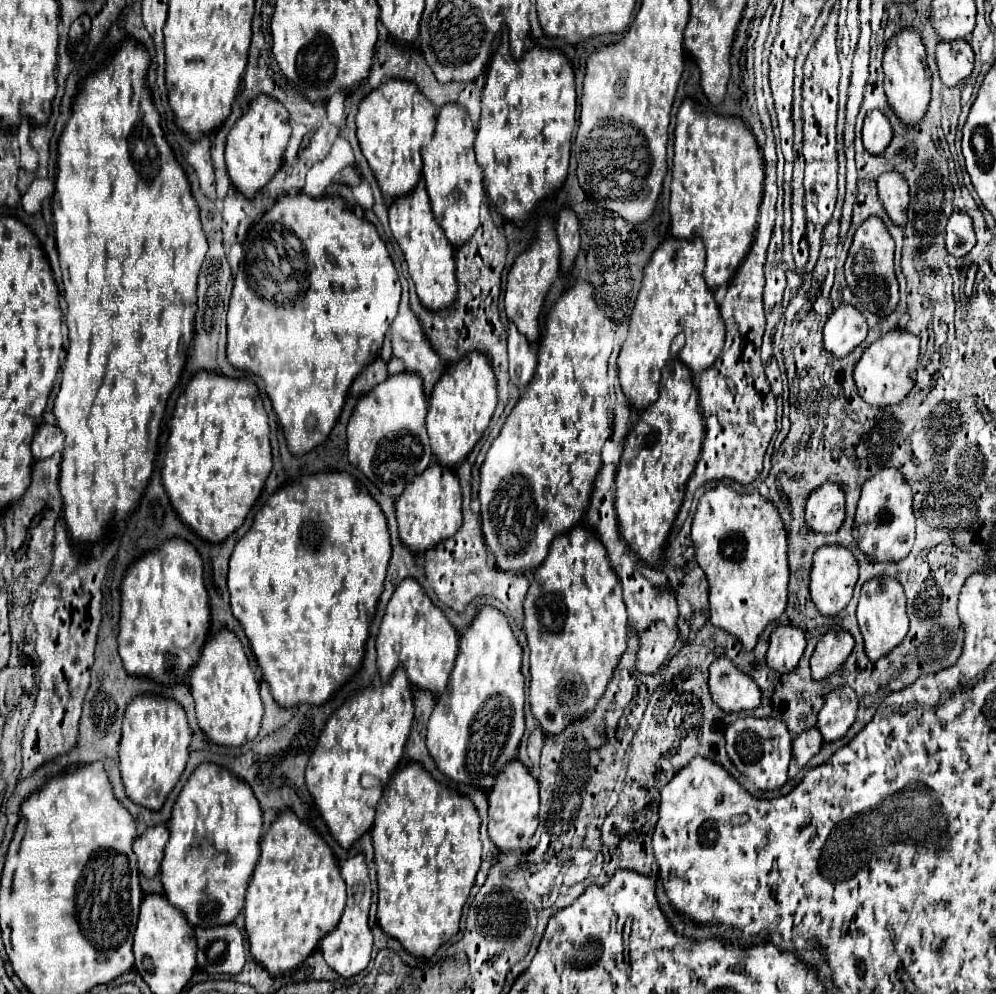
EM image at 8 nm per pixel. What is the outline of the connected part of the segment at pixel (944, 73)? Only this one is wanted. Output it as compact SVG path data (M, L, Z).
M965 40L941 42L937 46L937 68L941 82L947 88L965 82L973 72L973 48Z

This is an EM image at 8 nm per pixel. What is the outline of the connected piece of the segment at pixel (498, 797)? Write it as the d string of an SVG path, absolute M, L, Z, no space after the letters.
M511 760L499 778L495 778L495 786L489 792L489 838L501 852L511 852L525 848L539 824L539 782L531 774L531 770L519 762Z

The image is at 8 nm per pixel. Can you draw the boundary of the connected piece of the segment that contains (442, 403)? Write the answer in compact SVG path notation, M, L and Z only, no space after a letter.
M467 354L467 358L449 364L447 374L439 378L435 390L431 392L427 412L427 432L431 438L431 448L433 454L439 458L441 466L455 468L467 458L475 442L487 430L495 406L497 406L495 374L487 358L483 358L483 354Z

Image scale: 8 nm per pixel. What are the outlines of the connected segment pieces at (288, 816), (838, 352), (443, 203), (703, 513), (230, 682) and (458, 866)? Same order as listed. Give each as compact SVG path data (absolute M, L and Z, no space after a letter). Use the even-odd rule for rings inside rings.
M283 810L261 840L261 856L247 888L245 932L253 958L271 974L297 968L345 910L345 882L325 840L293 810Z
M841 304L835 308L823 328L823 346L835 358L851 354L867 336L867 322L859 310Z
M447 104L437 114L435 130L423 148L423 180L431 198L433 214L453 246L467 242L479 226L479 206L483 200L483 170L473 154L475 128L463 106Z
M719 484L715 490L705 492L705 496L699 500L691 526L691 540L695 558L709 582L709 624L727 630L727 634L739 638L739 642L743 644L743 652L751 652L757 644L759 634L771 622L777 622L787 606L787 538L777 508L757 492L739 494Z
M219 630L219 634L211 634L207 638L207 646L203 646L199 662L191 668L189 688L191 688L193 700L195 700L199 728L205 732L205 736L209 740L213 740L215 744L223 744L223 746L241 746L241 744L245 744L245 740L253 740L257 736L261 718L263 718L263 704L259 698L259 682L255 680L255 674L243 652L243 646L241 646L239 638L235 638L233 632Z
M417 762L397 768L387 786L383 786L383 796L371 828L379 884L377 922L385 934L397 938L411 954L431 958L445 940L459 932L463 906L481 864L479 826L481 818L471 798L433 780L433 776Z

